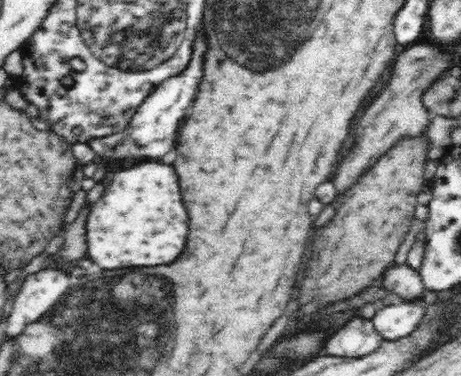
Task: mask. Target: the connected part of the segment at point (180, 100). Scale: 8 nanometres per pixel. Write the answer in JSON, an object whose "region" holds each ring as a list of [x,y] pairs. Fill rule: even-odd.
{"region":[[[203,23],[196,36],[192,60],[186,70],[178,76],[167,78],[158,85],[136,109],[130,122],[116,134],[106,135],[102,138],[92,138],[87,144],[106,162],[128,162],[128,160],[142,160],[144,158],[162,158],[174,148],[176,134],[180,128],[180,122],[186,114],[188,102],[192,102],[197,96],[197,90],[202,80],[204,55],[206,53],[205,30]]]}

